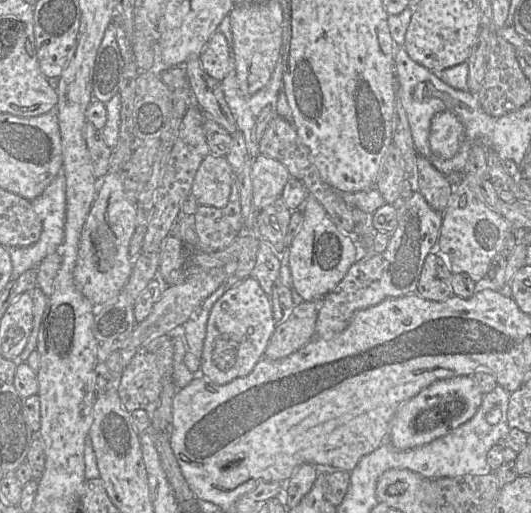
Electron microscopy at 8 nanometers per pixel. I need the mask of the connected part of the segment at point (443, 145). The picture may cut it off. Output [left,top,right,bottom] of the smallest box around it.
[429,111,464,159]

